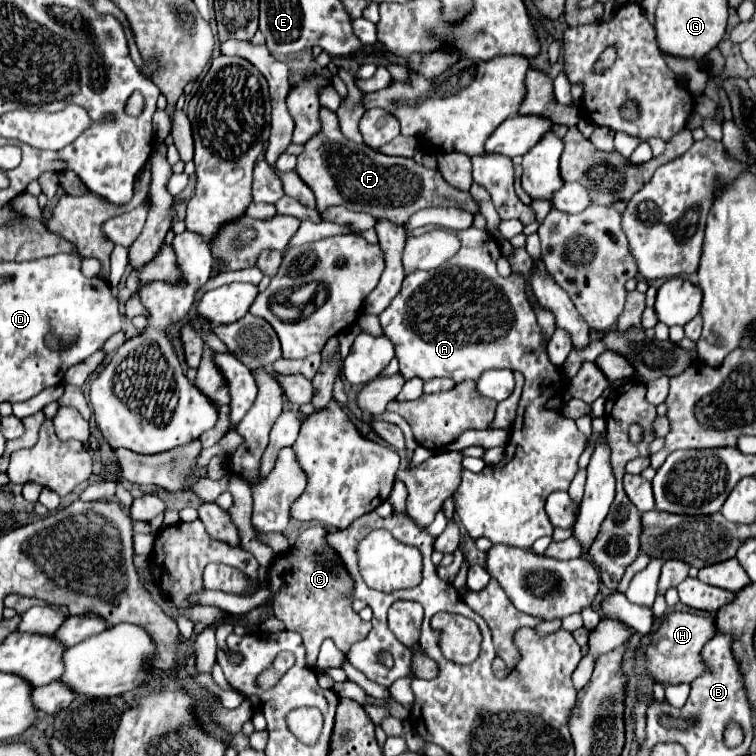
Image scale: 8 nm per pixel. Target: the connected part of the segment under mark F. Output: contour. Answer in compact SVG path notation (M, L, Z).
M320 106L320 132L308 140L304 152L298 156L296 172L314 190L316 210L324 212L330 206L346 206L352 212L366 212L376 220L386 218L398 226L404 226L408 218L428 206L454 206L478 212L476 202L468 192L450 188L438 170L424 168L412 158L386 156L368 148L366 144L350 142L338 126L338 118L332 110Z

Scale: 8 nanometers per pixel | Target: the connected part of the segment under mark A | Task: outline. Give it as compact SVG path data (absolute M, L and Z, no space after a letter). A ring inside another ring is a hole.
M470 226L470 228L466 228L466 230L452 232L452 234L456 234L456 236L460 238L460 242L462 242L462 248L458 250L458 254L456 254L454 258L450 258L444 266L436 268L436 270L428 270L428 272L418 270L418 272L406 276L404 282L402 282L402 290L396 294L396 298L390 302L390 306L380 314L380 324L382 324L384 334L386 334L386 336L394 342L394 346L396 346L396 358L398 358L400 374L404 376L404 380L410 380L410 378L416 376L416 378L420 378L420 380L424 380L424 382L428 382L428 380L432 380L432 378L452 378L456 384L460 384L460 382L464 382L464 380L474 380L474 382L476 382L476 378L478 378L482 372L492 370L492 368L510 368L510 370L520 370L520 372L524 374L526 384L524 384L522 400L520 400L520 406L518 406L518 412L522 414L522 424L520 424L520 414L518 414L516 420L514 420L514 424L512 424L510 444L508 444L508 450L506 450L502 462L498 462L498 464L494 464L494 466L486 466L480 474L474 474L474 472L470 472L470 470L464 470L464 472L462 472L462 484L460 484L458 490L454 492L454 498L456 498L456 516L458 516L458 520L464 524L464 528L466 528L466 532L470 534L472 540L490 538L494 544L508 544L508 546L518 546L518 548L524 548L524 550L526 550L526 548L530 548L530 546L534 544L534 540L538 540L538 536L552 536L554 528L552 528L552 524L550 524L550 520L548 520L548 516L546 516L546 512L544 512L544 502L546 502L546 498L548 498L552 492L556 492L556 490L568 490L572 478L574 478L576 472L578 472L578 458L580 458L580 454L584 452L584 440L586 440L586 438L584 438L584 434L576 428L574 420L566 418L562 412L544 410L544 404L546 404L552 396L562 394L562 384L564 384L564 382L562 382L562 372L558 372L558 370L552 372L552 364L550 364L550 360L548 360L548 356L546 356L546 350L542 348L540 326L536 324L536 316L530 312L530 304L528 304L526 294L524 294L524 280L522 280L518 274L512 274L510 278L502 278L502 276L496 272L496 260L498 260L498 256L500 256L500 246L498 246L498 242L496 242L494 238L488 236L486 230L478 230L478 228Z

